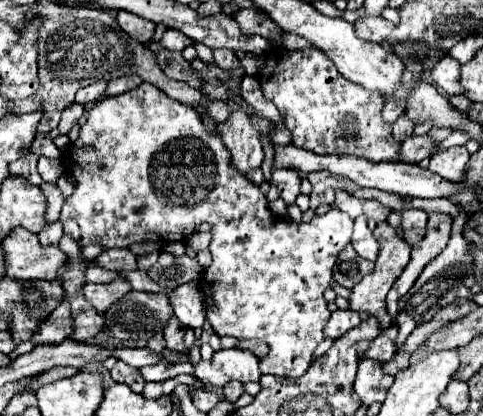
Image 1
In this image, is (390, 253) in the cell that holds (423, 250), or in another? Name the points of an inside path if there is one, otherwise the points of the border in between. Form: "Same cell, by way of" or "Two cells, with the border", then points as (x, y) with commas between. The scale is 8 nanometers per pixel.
Two cells, with the border (391, 324), (391, 319), (387, 312), (386, 297), (394, 286), (396, 279), (398, 279), (406, 265), (410, 262), (412, 246)

